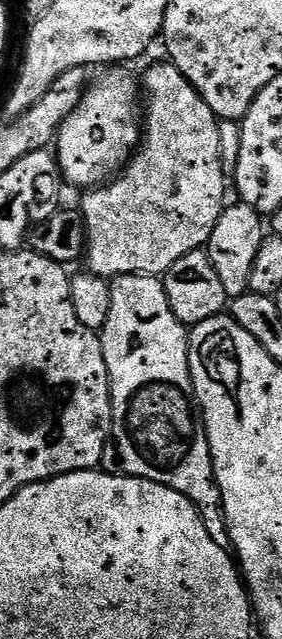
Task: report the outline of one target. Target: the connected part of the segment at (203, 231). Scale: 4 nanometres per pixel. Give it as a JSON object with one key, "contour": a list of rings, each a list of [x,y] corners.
{"contour":[[[173,64],[153,66],[143,78],[143,87],[143,134],[134,155],[114,179],[82,194],[81,212],[87,227],[86,268],[98,277],[114,279],[130,273],[166,273],[177,259],[206,246],[227,203],[221,161],[221,125],[215,113]]]}

